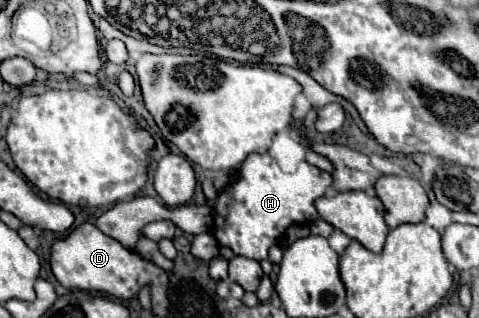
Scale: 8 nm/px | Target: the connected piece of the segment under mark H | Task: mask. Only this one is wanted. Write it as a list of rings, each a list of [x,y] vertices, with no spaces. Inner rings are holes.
[[[250,154],[234,182],[218,194],[214,206],[214,236],[220,246],[230,246],[234,254],[262,262],[268,258],[270,246],[284,236],[288,226],[318,220],[314,200],[324,196],[328,186],[330,174],[308,162],[300,162],[298,168],[288,174],[280,170],[270,154]]]

